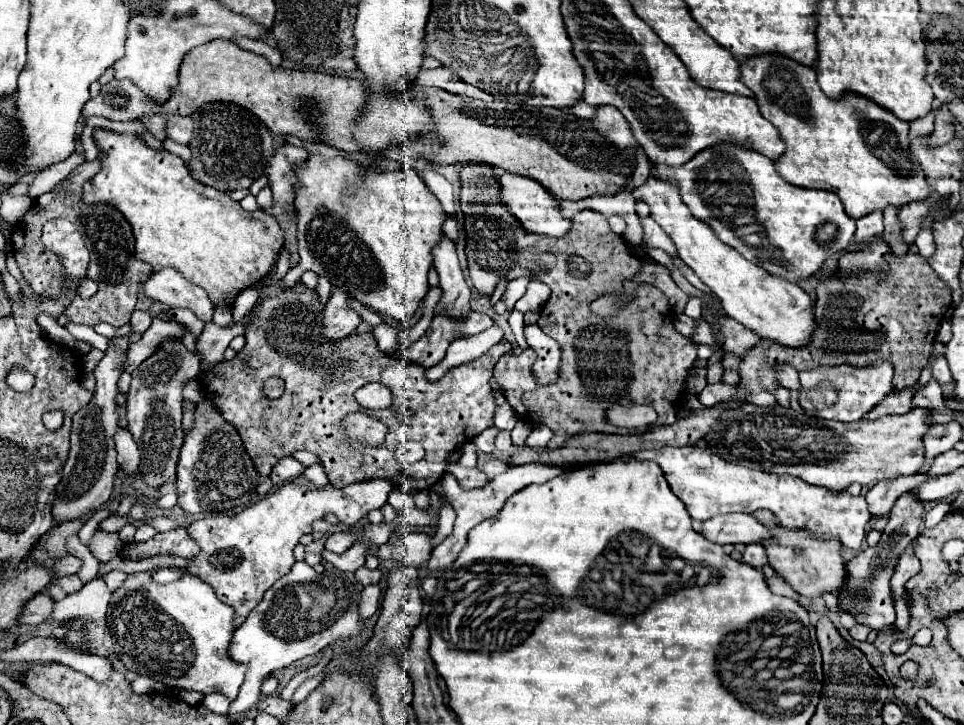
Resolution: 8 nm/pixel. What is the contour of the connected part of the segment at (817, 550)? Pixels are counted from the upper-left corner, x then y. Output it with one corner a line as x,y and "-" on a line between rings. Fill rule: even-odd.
762,510
758,514
752,514
754,518
758,518
758,522
762,522
768,530
772,530
776,534
774,542
764,544
768,550
768,560
770,566
776,570
778,576
782,576
800,596
806,598
820,598
824,592
836,592
842,582
844,582
844,574
846,574
846,566
844,560
840,556
842,546
838,546
838,542
822,542
822,538
814,538
812,534
806,532
798,532
798,530
782,530
782,526
778,526
774,522
774,516
768,514
768,510
-
802,546
802,554
796,554
794,548

